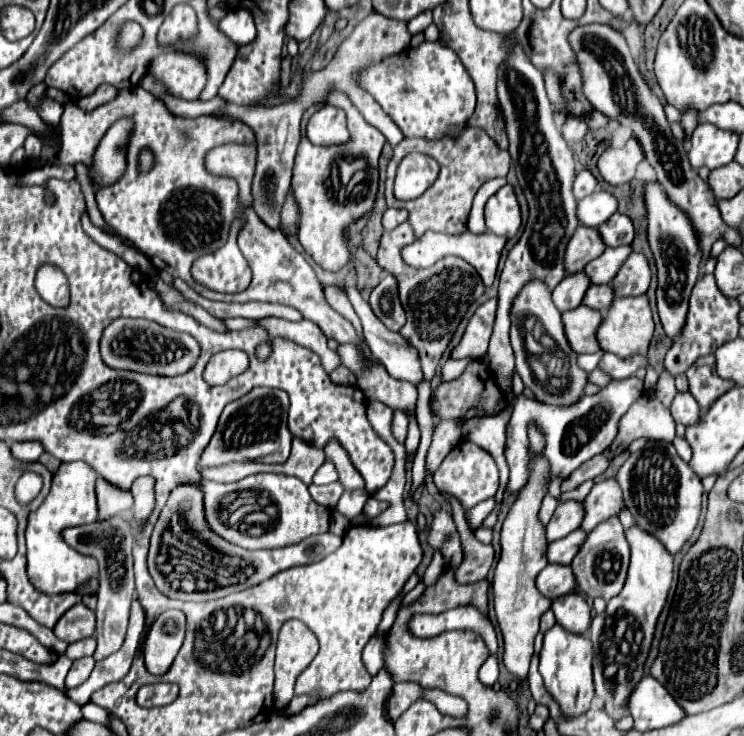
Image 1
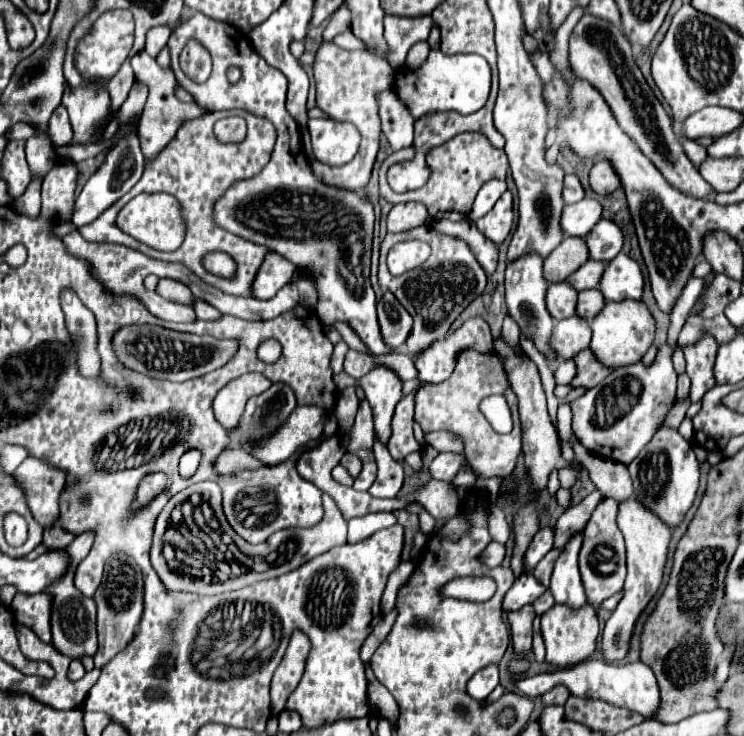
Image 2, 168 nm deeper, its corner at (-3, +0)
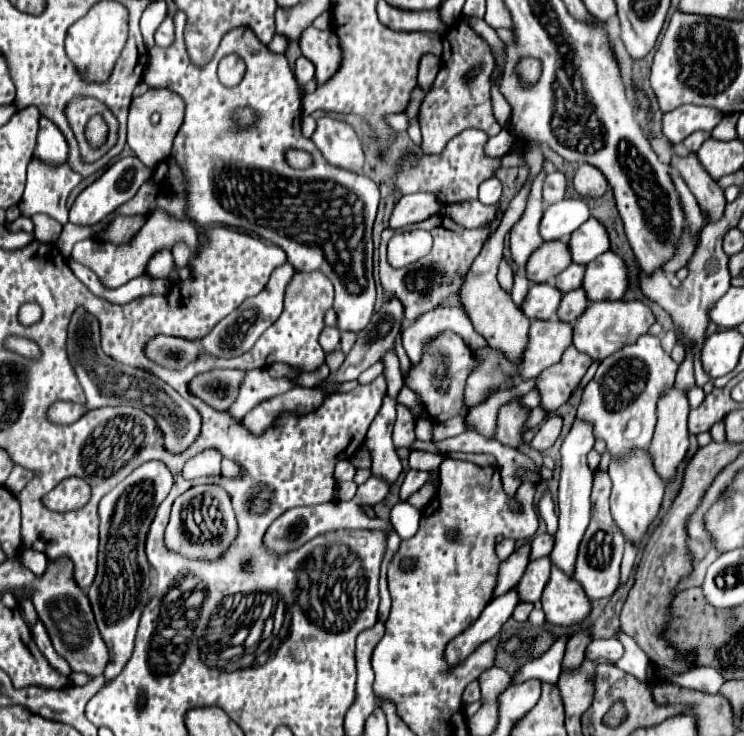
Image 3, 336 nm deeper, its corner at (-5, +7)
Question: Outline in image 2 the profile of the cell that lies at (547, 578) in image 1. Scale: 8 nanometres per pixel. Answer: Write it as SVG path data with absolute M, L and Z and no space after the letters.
M533 573L521 575L519 579L515 579L513 587L507 591L503 601L503 611L517 611L523 605L539 599L539 595L543 595L545 591L547 587L543 587L543 583L539 583Z

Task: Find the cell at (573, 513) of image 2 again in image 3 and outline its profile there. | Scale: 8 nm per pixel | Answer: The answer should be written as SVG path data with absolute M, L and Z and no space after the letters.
M541 534L535 536L531 540L531 550L529 550L529 560L537 560L543 556L549 556L549 552L553 550L553 538L549 534Z

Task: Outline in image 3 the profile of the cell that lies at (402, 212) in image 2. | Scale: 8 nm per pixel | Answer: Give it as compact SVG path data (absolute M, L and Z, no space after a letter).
M409 194L409 196L401 196L401 200L397 202L389 226L393 230L409 226L409 224L417 224L423 222L435 214L443 212L443 204L437 200L437 196L433 194Z

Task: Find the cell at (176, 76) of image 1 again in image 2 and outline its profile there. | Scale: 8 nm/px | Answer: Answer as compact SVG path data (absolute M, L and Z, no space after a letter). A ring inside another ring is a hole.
M203 13L187 17L169 37L171 69L177 77L179 87L189 91L197 105L217 111L219 107L245 107L247 111L269 119L277 129L277 141L269 163L261 173L247 181L239 181L227 189L227 193L215 205L215 223L225 231L239 235L243 239L267 245L295 265L301 265L307 273L317 279L319 305L317 315L325 325L333 321L349 321L363 343L375 355L393 353L387 343L383 343L377 311L375 293L369 283L369 263L371 263L371 239L373 239L373 205L363 203L357 193L341 191L323 185L313 175L309 161L303 153L301 133L285 109L287 77L255 55L247 35L235 27L215 21ZM187 39L199 39L203 47L211 53L213 73L209 81L195 83L183 75L179 67L179 53ZM235 65L243 71L243 77L231 85L227 81L227 69ZM197 87L197 89L195 89Z

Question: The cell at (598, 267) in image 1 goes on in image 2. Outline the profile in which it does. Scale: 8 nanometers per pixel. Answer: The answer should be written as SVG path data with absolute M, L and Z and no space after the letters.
M587 261L583 267L579 267L567 281L577 289L577 291L585 291L585 289L593 289L599 285L599 279L603 277L603 271L607 269L607 263L599 263L599 261Z

